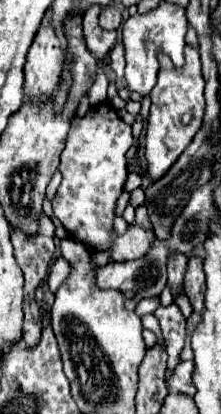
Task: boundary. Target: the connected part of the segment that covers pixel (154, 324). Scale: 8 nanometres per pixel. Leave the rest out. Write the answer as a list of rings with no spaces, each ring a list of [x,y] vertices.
[[[147,314],[141,318],[141,321],[144,329],[151,330],[155,333],[157,343],[165,345],[165,340],[162,336],[162,332],[159,328],[159,323],[156,317],[153,314]]]

